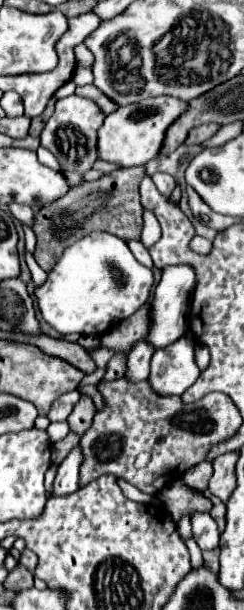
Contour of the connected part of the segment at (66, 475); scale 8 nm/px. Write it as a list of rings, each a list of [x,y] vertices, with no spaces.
[[[76,445],[68,453],[68,457],[58,465],[52,495],[66,495],[66,493],[74,493],[78,489],[76,481],[78,481],[78,469],[82,465],[82,455],[84,453],[80,453],[80,445]]]

